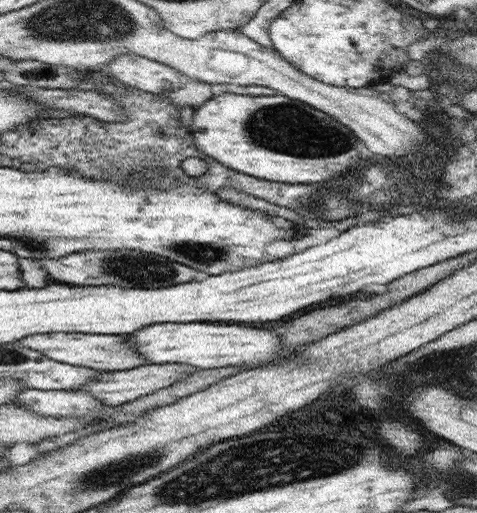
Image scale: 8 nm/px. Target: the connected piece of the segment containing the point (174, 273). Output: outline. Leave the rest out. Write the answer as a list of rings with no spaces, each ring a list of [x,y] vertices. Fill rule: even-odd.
[[[86,251],[72,253],[60,259],[42,259],[38,261],[48,272],[52,283],[62,282],[74,286],[115,285],[121,288],[158,289],[192,281],[197,270],[186,267],[182,263],[170,261],[166,257],[158,257],[152,253],[138,251]]]

